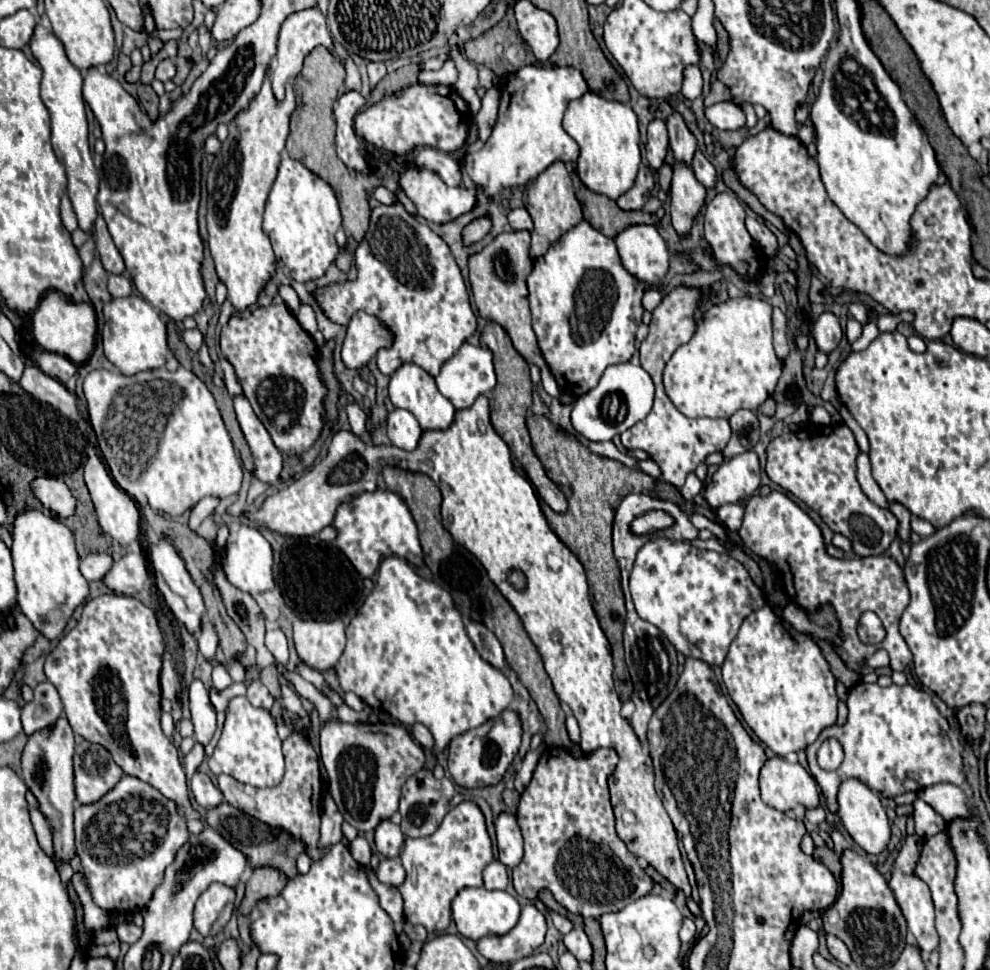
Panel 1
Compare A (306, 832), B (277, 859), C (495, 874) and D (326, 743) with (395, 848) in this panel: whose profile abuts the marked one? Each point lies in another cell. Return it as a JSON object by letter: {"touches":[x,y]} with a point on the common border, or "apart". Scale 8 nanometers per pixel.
{"A":"apart","B":"apart","C":"apart","D":{"touches":[381,821]}}

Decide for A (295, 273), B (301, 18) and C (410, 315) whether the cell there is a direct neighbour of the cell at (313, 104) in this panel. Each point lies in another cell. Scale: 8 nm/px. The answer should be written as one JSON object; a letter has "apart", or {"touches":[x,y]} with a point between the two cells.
{"A":{"touches":[324,180]},"B":{"touches":[311,50]},"C":{"touches":[357,245]}}

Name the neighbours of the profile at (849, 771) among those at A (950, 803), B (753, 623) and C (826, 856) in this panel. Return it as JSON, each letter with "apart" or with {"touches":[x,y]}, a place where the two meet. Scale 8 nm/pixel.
{"A":{"touches":[940,783]},"B":{"touches":[819,734]},"C":"apart"}

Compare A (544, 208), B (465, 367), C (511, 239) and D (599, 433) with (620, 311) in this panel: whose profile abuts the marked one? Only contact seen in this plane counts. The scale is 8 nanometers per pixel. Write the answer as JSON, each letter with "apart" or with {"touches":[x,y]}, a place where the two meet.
{"A":{"touches":[557,239]},"B":"apart","C":{"touches":[536,337]},"D":{"touches":[600,377]}}

